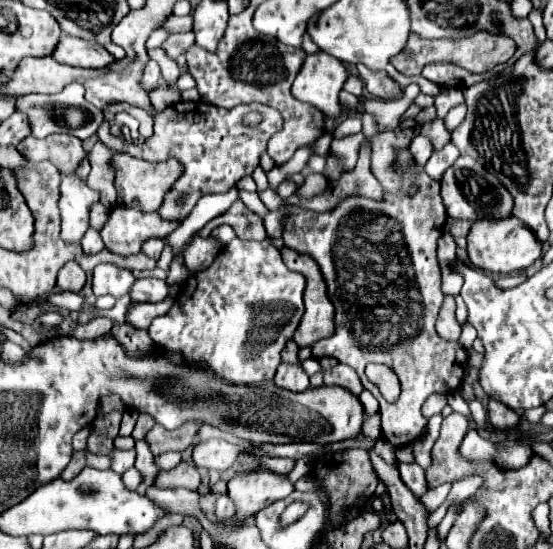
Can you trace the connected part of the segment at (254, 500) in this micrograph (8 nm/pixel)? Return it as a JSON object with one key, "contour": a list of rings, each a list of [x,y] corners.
{"contour":[[[263,464],[239,470],[227,482],[227,486],[229,486],[229,496],[237,504],[235,520],[245,520],[245,522],[253,518],[253,512],[259,512],[261,508],[269,506],[275,500],[287,498],[291,490],[295,490],[291,488],[287,474],[277,474]]]}

